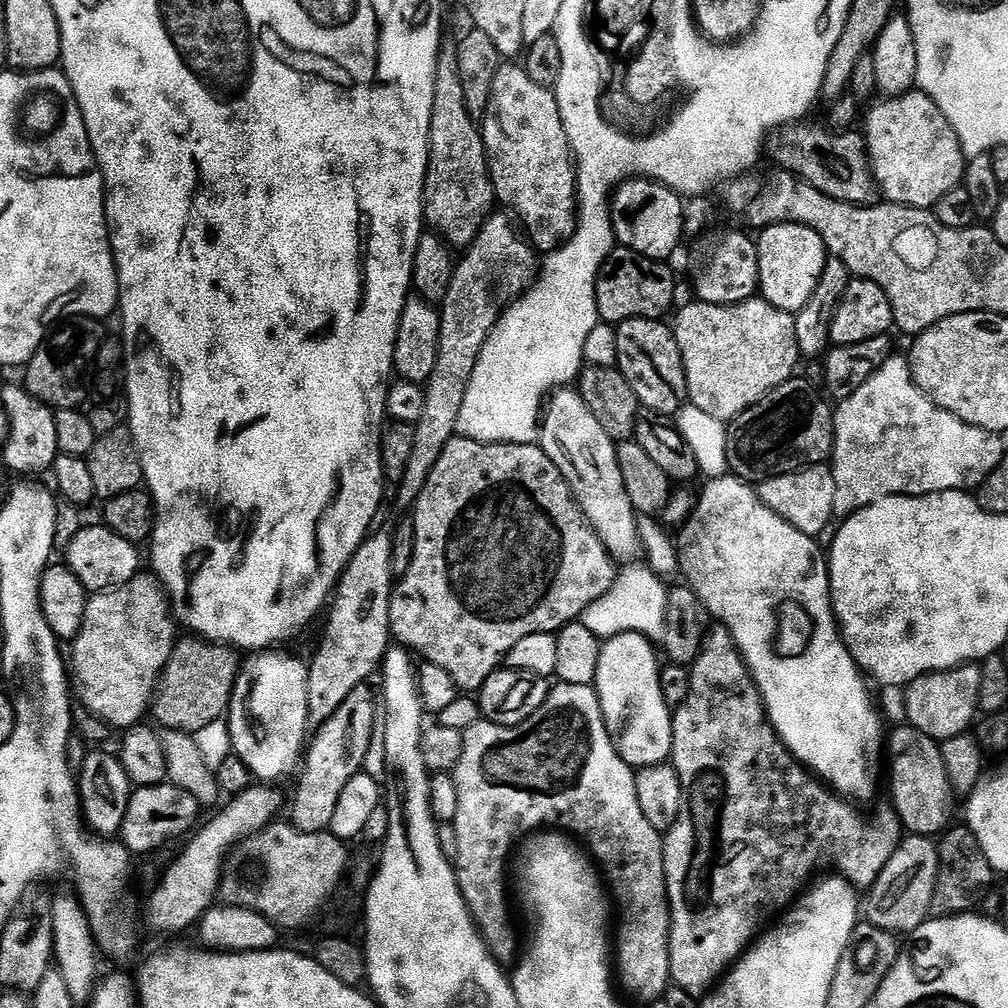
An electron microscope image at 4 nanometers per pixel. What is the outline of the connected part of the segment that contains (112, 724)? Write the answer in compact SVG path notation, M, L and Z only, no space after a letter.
M138 574L120 588L109 588L106 592L95 593L86 606L82 630L71 645L72 672L80 683L79 703L113 730L135 728L143 721L140 719L149 711L153 693L178 641L178 624L173 619L170 601L160 581L155 575L144 575Z

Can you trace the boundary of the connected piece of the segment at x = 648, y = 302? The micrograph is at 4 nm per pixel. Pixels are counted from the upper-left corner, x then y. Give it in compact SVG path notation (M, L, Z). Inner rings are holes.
M613 248L596 279L596 301L601 321L615 326L634 318L658 320L667 317L667 312L673 311L672 303L676 300L676 276L668 266L630 248Z

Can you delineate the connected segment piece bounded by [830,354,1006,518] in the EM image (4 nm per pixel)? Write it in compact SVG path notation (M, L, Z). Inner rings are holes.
M899 354L889 356L884 365L865 384L858 386L858 390L854 390L854 394L850 394L850 398L839 401L834 415L836 417L836 440L832 444L830 467L836 483L834 510L836 511L836 516L840 518L853 516L858 509L865 508L882 498L890 498L891 496L929 496L935 492L979 489L980 485L987 480L989 474L995 470L1002 462L1004 455L1006 455L1006 448L1004 448L1003 442L1000 441L1003 439L997 433L987 432L985 428L979 428L978 426L970 426L944 408L938 407L935 399L929 396L927 392L923 392L912 380L912 367L908 365L907 359L903 355L899 356Z

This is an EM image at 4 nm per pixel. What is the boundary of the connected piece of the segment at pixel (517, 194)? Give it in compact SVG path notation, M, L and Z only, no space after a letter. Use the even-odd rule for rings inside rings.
M501 63L482 131L484 149L488 156L496 156L496 178L492 181L496 192L508 196L508 206L526 229L527 239L541 253L560 251L576 232L578 197L577 167L555 91L538 86L519 63Z

